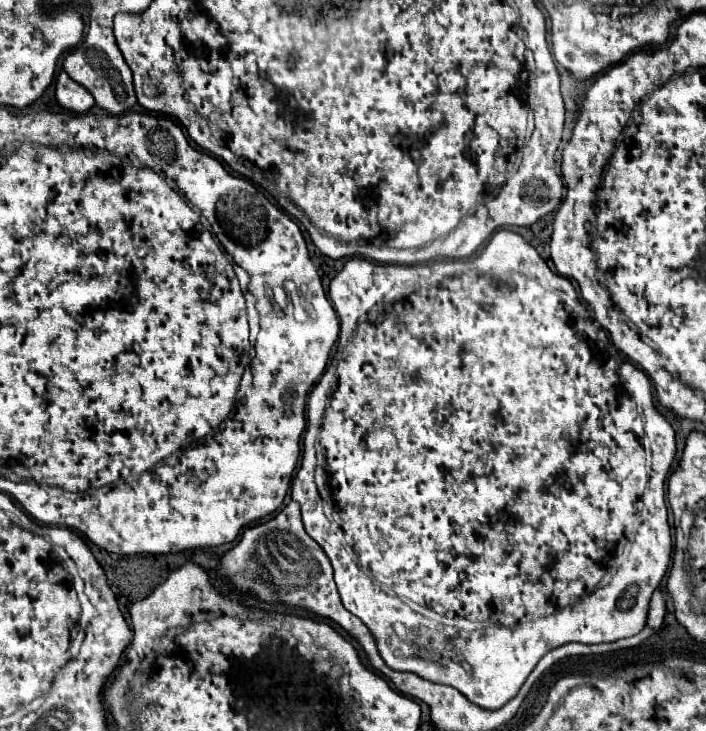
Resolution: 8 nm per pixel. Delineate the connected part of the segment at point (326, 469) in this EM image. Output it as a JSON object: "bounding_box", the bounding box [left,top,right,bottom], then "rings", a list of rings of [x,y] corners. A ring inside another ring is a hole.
{"bounding_box":[292,229,676,711],"rings":[[[500,229],[482,253],[472,259],[400,265],[351,257],[332,279],[328,295],[340,317],[340,339],[324,377],[308,397],[304,455],[302,467],[292,481],[292,499],[300,503],[306,533],[324,549],[334,567],[334,579],[344,607],[372,631],[386,665],[450,685],[462,691],[472,703],[494,711],[514,699],[536,663],[550,649],[566,643],[612,643],[640,633],[648,621],[650,597],[670,563],[672,535],[664,493],[668,473],[676,459],[676,439],[672,425],[654,409],[650,379],[630,365],[612,341],[608,341],[606,333],[592,323],[574,285],[554,273],[522,235]],[[528,611],[540,619],[518,623]],[[428,619],[436,621],[436,631],[452,631],[456,627],[468,633],[468,651],[460,657],[436,655],[440,645],[428,639]],[[398,623],[404,625],[404,635],[394,631]]]}

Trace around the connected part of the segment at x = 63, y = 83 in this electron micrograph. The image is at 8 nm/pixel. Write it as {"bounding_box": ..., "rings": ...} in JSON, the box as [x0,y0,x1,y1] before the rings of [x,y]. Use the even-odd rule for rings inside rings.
{"bounding_box":[56,71,94,113],"rings":[[[64,71],[56,79],[56,99],[62,107],[74,113],[86,113],[94,107],[94,99],[88,95],[88,89],[80,87],[80,83],[70,79],[70,75]]]}

